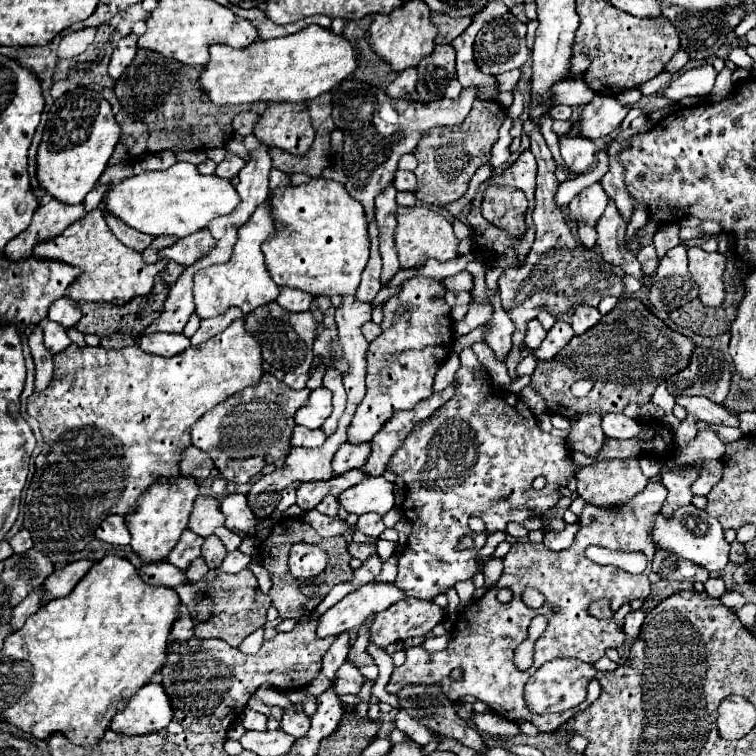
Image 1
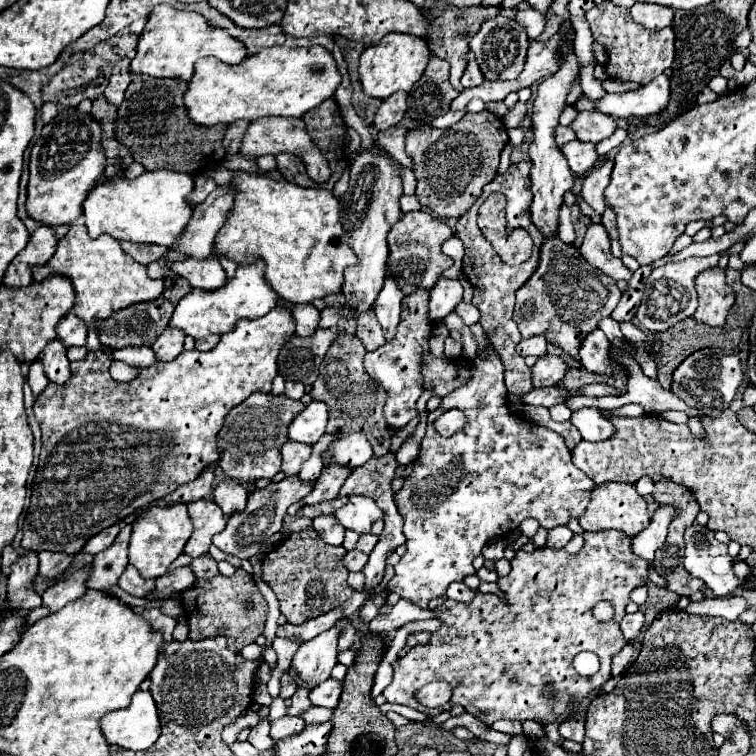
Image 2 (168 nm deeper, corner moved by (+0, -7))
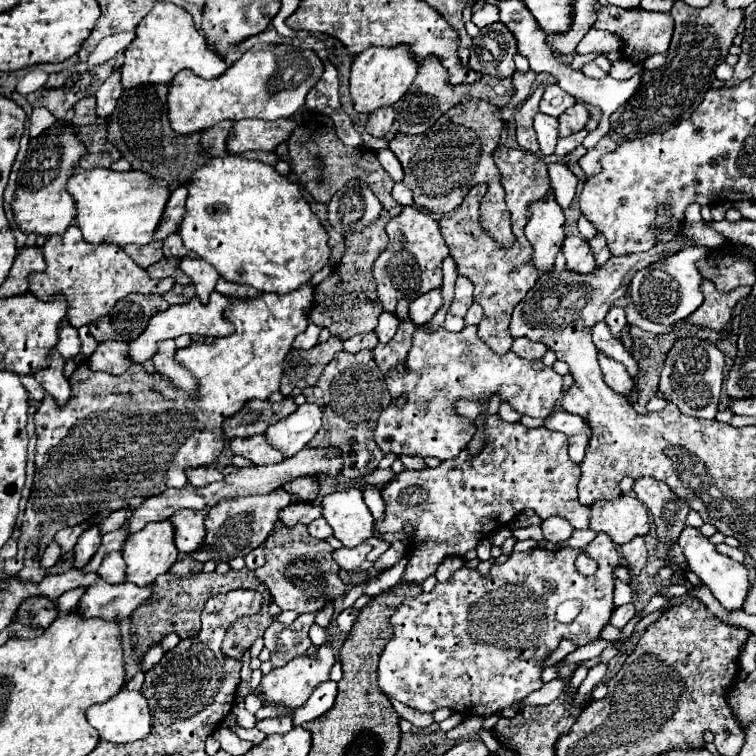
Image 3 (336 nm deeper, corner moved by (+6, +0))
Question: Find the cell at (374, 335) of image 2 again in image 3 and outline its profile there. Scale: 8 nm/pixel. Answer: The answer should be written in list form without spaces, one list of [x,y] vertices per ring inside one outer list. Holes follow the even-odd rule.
[[[373,332],[371,334],[359,334],[359,336],[353,336],[347,342],[343,342],[343,346],[351,354],[361,352],[361,350],[373,350],[377,346],[377,336]]]

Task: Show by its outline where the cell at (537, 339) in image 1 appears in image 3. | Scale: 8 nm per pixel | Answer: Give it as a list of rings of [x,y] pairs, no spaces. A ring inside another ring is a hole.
[[[517,338],[511,346],[511,350],[527,360],[543,360],[543,356],[547,354],[547,346],[541,342],[531,342],[527,338]]]

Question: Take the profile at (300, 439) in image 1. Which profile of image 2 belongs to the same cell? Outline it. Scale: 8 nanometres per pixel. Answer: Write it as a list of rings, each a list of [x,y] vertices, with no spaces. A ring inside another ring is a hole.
[[[287,441],[283,447],[281,447],[281,455],[283,455],[283,471],[287,475],[297,475],[301,465],[309,459],[311,455],[311,445],[307,443],[293,443],[293,441]]]

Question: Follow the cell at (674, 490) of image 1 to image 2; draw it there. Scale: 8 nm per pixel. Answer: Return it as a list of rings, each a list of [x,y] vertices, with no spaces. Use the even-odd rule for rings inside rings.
[[[659,507],[651,517],[649,527],[633,537],[633,553],[651,561],[655,551],[665,543],[667,527],[673,521],[673,515],[677,515],[677,507]]]

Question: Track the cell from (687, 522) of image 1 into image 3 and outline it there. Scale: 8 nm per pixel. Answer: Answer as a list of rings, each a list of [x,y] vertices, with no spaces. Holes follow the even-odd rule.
[[[685,528],[679,536],[679,546],[683,548],[685,552],[685,558],[689,562],[689,570],[693,570],[707,586],[709,590],[713,592],[713,596],[721,602],[721,606],[729,612],[733,610],[741,610],[743,608],[743,602],[747,598],[747,592],[749,592],[749,580],[747,580],[747,568],[735,560],[731,560],[729,556],[723,556],[715,550],[715,546],[703,538],[699,534],[697,528]]]

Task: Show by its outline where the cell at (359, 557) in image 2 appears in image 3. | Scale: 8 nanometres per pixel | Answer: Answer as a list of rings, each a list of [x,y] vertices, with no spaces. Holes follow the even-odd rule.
[[[359,544],[359,546],[355,546],[355,548],[339,548],[339,550],[335,550],[333,552],[333,560],[341,566],[341,568],[355,568],[355,570],[359,570],[359,566],[365,562],[365,558],[367,558],[367,554],[373,550],[373,546],[371,544]]]

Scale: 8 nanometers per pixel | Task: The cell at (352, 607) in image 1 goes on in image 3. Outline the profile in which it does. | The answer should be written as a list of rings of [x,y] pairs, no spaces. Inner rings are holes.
[[[329,644],[319,646],[317,660],[311,660],[307,656],[297,656],[291,660],[291,664],[285,664],[283,668],[275,668],[273,672],[265,674],[257,688],[253,688],[253,694],[263,696],[263,706],[283,706],[287,710],[295,710],[307,702],[311,692],[329,678],[329,670],[335,664],[335,656]]]

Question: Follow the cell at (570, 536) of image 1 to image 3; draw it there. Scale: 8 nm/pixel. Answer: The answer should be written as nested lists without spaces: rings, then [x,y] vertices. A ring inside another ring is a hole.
[[[555,516],[555,518],[547,518],[543,524],[543,534],[549,542],[563,542],[571,536],[573,528],[567,520],[563,520],[561,516]]]

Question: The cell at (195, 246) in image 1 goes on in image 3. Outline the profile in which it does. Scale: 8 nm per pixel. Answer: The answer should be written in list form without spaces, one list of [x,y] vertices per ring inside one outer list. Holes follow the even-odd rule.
[[[183,258],[181,260],[181,270],[193,280],[195,288],[197,288],[197,298],[205,304],[209,300],[209,294],[215,290],[215,284],[219,280],[219,274],[215,272],[215,268],[211,268],[211,264],[207,264],[201,258]]]

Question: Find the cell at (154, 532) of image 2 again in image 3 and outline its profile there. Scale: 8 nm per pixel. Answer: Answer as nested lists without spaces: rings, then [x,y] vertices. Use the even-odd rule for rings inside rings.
[[[163,520],[163,522],[151,522],[147,524],[143,530],[131,534],[123,546],[123,558],[125,558],[125,564],[127,564],[127,570],[125,570],[125,582],[131,582],[131,584],[137,584],[137,586],[149,586],[155,582],[155,578],[159,574],[165,574],[177,560],[179,556],[179,550],[175,548],[173,544],[173,528],[171,528],[171,522],[169,520]]]

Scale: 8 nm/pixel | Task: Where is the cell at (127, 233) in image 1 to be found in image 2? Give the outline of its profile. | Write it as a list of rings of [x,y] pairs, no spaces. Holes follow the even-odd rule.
[[[119,241],[119,243],[121,243],[121,249],[141,265],[149,265],[153,259],[159,259],[167,251],[167,247],[157,247],[157,245],[145,245],[145,243],[139,245],[129,241]]]

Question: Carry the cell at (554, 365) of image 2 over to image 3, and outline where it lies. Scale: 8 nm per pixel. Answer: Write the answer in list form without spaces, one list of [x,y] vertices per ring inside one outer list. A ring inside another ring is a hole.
[[[419,326],[413,332],[413,348],[407,354],[407,362],[397,364],[391,372],[385,374],[387,388],[393,396],[391,404],[381,412],[377,426],[375,426],[375,442],[383,450],[383,454],[391,452],[397,458],[403,454],[409,456],[435,456],[441,460],[455,458],[459,452],[463,452],[475,434],[475,424],[455,412],[455,402],[461,398],[467,400],[483,400],[489,402],[491,396],[499,396],[501,402],[511,404],[519,414],[527,414],[533,418],[547,418],[553,408],[563,398],[563,376],[559,376],[553,368],[547,368],[543,362],[533,362],[515,356],[515,352],[507,354],[495,354],[479,336],[475,326],[465,326],[461,332],[449,332],[445,328],[429,330],[427,326]],[[405,394],[405,404],[397,406],[397,398]]]

